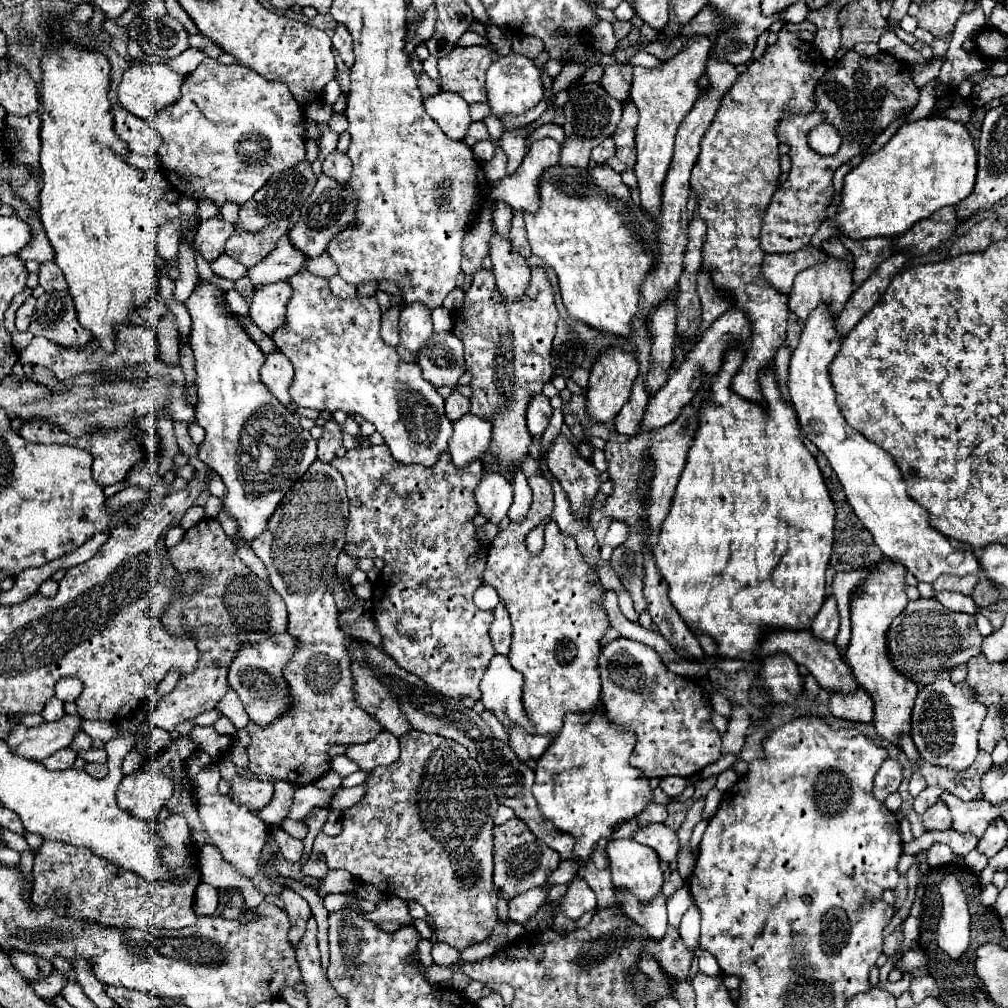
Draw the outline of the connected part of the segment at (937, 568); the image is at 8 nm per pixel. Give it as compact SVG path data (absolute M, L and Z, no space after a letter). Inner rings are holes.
M828 306L816 308L806 320L806 326L804 326L802 336L800 336L800 344L792 352L788 380L786 380L786 386L790 390L790 400L798 412L798 420L800 420L804 436L828 458L832 470L836 472L836 476L844 488L848 504L852 506L852 510L858 516L858 520L862 522L862 526L872 534L874 542L884 552L884 556L904 562L908 572L914 574L918 582L930 582L932 584L944 572L956 574L956 576L964 576L964 574L982 576L982 568L980 568L974 552L964 552L964 550L952 548L944 534L930 528L928 510L924 510L916 500L912 500L906 494L906 484L902 480L902 474L900 474L896 462L888 456L888 452L884 452L878 444L860 436L858 430L852 430L852 426L848 426L848 422L844 420L842 412L836 406L836 394L832 390L830 374L828 374L828 366L834 360L834 356L838 354L840 344L842 344L842 338L840 338L840 334L836 334L836 314L832 314L828 310Z

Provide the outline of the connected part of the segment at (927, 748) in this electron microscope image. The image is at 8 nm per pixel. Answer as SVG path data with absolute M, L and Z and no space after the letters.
M950 670L938 674L932 684L920 686L912 708L910 736L920 756L936 766L948 770L966 770L976 758L980 724L986 718L986 706L972 698L972 688L966 682L952 682Z

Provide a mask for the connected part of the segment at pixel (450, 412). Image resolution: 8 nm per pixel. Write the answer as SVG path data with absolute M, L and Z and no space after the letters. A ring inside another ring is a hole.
M452 392L448 398L446 398L446 416L456 422L456 418L464 416L470 412L470 400L458 392Z

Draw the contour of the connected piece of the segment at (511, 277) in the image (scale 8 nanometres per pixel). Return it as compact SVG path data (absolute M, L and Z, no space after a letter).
M494 232L490 240L490 260L500 294L504 294L508 302L520 298L528 288L530 268L526 260L512 250L508 238L502 238L498 232Z

